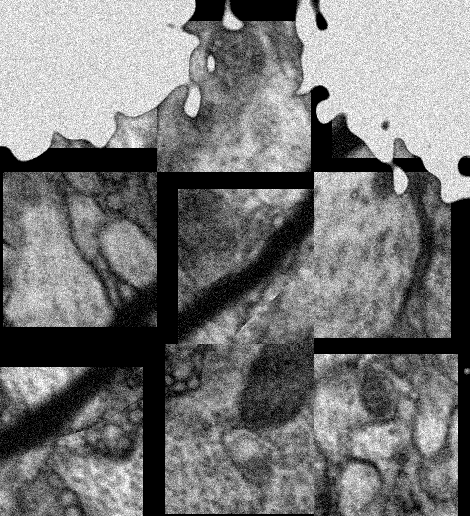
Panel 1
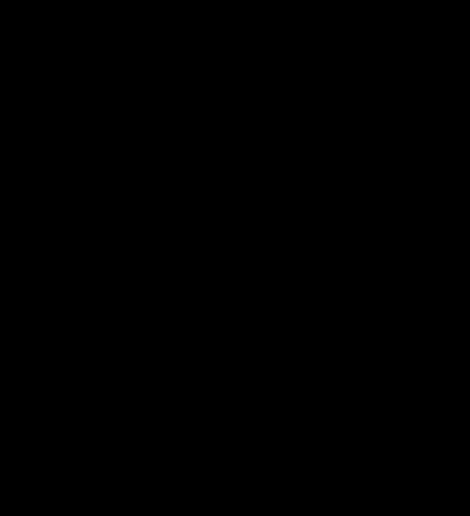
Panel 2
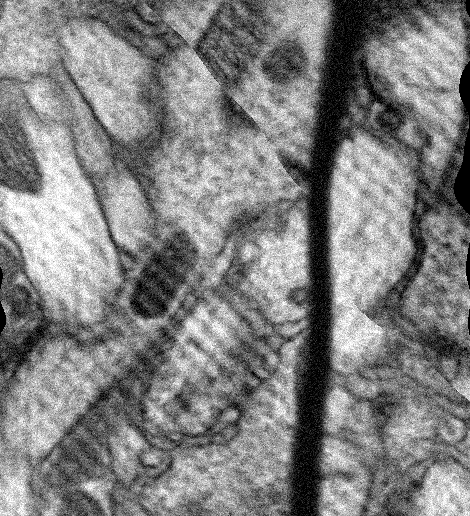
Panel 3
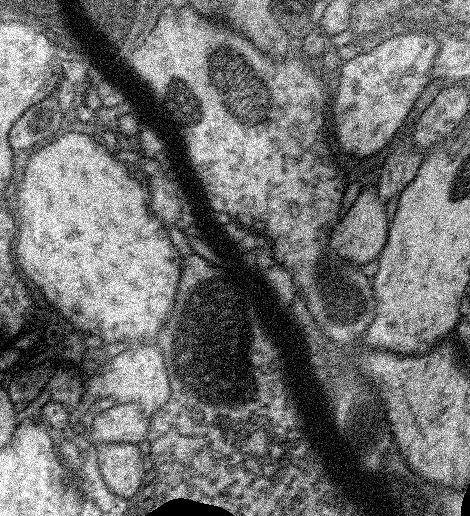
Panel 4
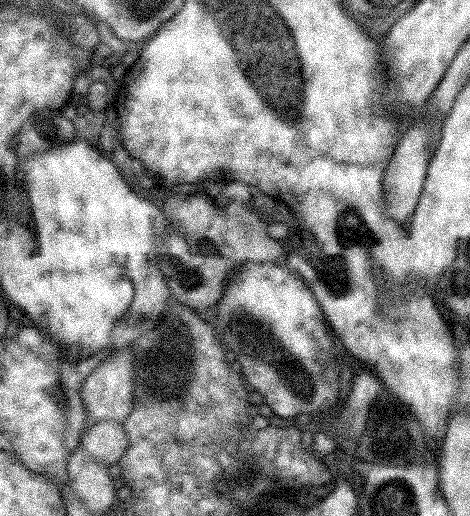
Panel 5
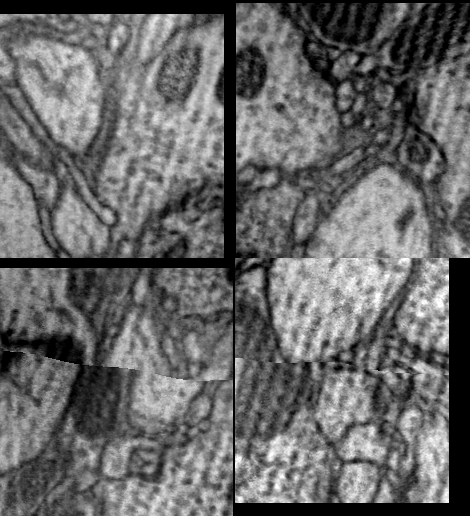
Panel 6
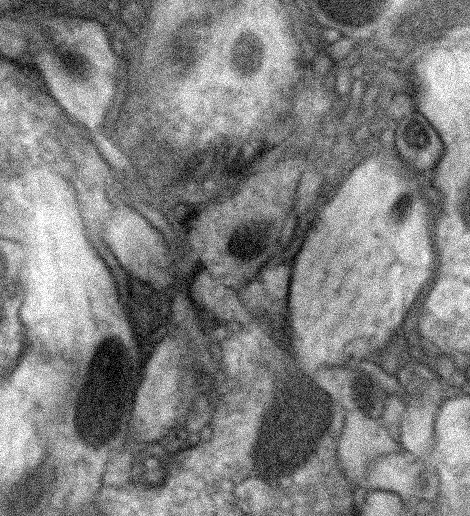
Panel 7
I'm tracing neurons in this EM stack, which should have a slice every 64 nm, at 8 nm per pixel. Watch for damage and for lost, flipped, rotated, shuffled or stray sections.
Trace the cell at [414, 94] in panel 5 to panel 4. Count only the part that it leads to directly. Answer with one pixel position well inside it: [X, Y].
[377, 89]

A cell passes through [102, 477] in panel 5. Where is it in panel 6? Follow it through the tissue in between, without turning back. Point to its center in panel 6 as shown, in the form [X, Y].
[359, 481]

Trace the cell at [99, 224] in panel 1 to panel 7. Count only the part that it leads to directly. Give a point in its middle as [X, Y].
[95, 207]

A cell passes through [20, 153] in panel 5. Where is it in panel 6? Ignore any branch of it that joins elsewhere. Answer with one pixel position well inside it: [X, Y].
[424, 157]

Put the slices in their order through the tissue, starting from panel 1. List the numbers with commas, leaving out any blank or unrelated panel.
1, 7, 6, 4, 3, 5

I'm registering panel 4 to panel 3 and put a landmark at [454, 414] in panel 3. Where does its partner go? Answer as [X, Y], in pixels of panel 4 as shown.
[17, 380]

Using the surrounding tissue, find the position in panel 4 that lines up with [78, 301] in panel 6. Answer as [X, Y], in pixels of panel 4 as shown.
[357, 322]

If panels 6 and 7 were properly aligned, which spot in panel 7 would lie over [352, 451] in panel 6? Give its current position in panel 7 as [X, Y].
[374, 480]

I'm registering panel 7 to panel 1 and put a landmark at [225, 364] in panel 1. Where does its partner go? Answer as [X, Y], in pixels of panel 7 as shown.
[238, 417]

